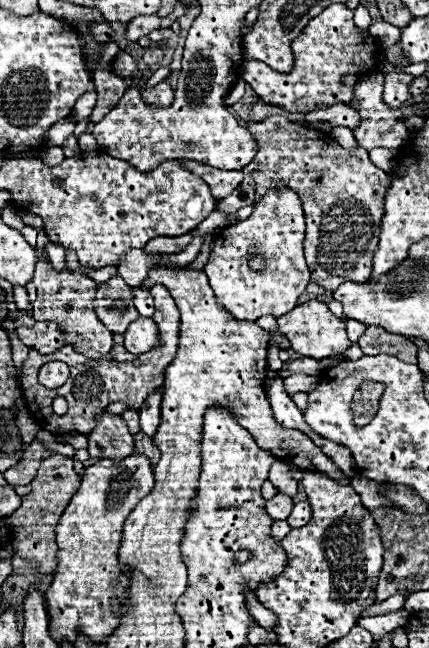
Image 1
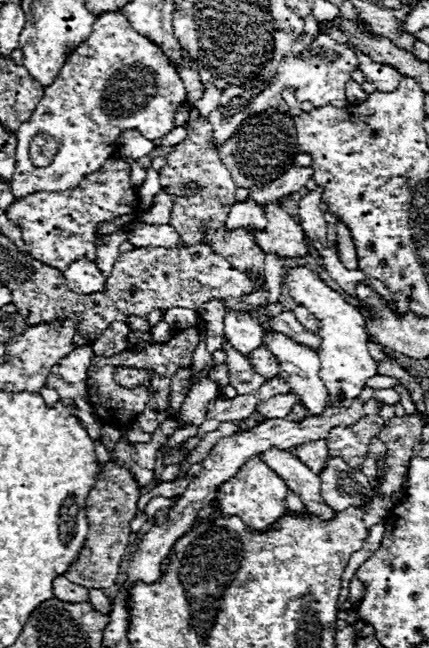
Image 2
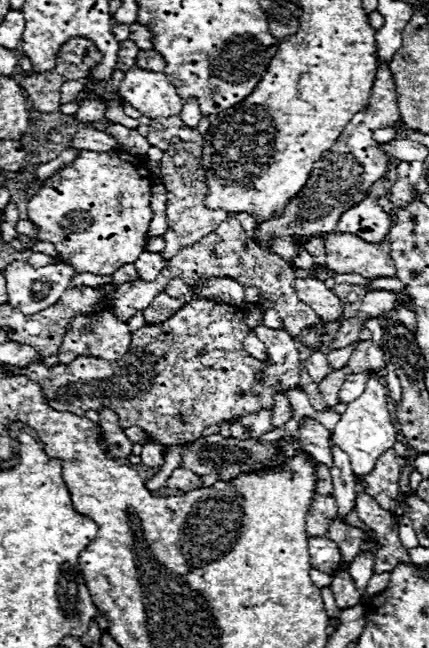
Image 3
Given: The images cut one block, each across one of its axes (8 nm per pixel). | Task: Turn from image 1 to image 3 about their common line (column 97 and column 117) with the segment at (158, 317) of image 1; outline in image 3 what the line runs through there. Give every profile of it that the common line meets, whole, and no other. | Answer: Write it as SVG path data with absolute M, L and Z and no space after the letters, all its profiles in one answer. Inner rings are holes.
M206 298L192 300L184 306L184 310L176 312L172 318L158 322L156 326L144 326L140 330L132 332L132 344L120 360L102 360L96 356L78 356L70 364L56 364L46 366L42 362L32 362L26 368L8 368L12 374L24 374L26 378L32 378L32 382L40 382L44 386L44 398L48 398L48 406L54 410L72 410L74 414L84 416L88 410L114 410L118 414L118 426L130 428L138 426L142 428L156 444L160 446L174 446L174 444L186 444L202 436L202 430L206 430L212 424L230 422L232 418L258 412L260 408L272 408L272 392L282 392L282 388L296 388L298 376L300 376L300 352L296 350L294 338L290 338L282 330L272 330L266 326L250 328L242 312L236 306L230 304L216 304ZM248 334L254 334L260 338L266 346L268 362L252 358L242 342ZM198 350L204 350L200 356ZM256 372L264 372L264 380L256 380ZM178 414L186 416L186 422L182 424ZM190 434L190 436L180 436Z

